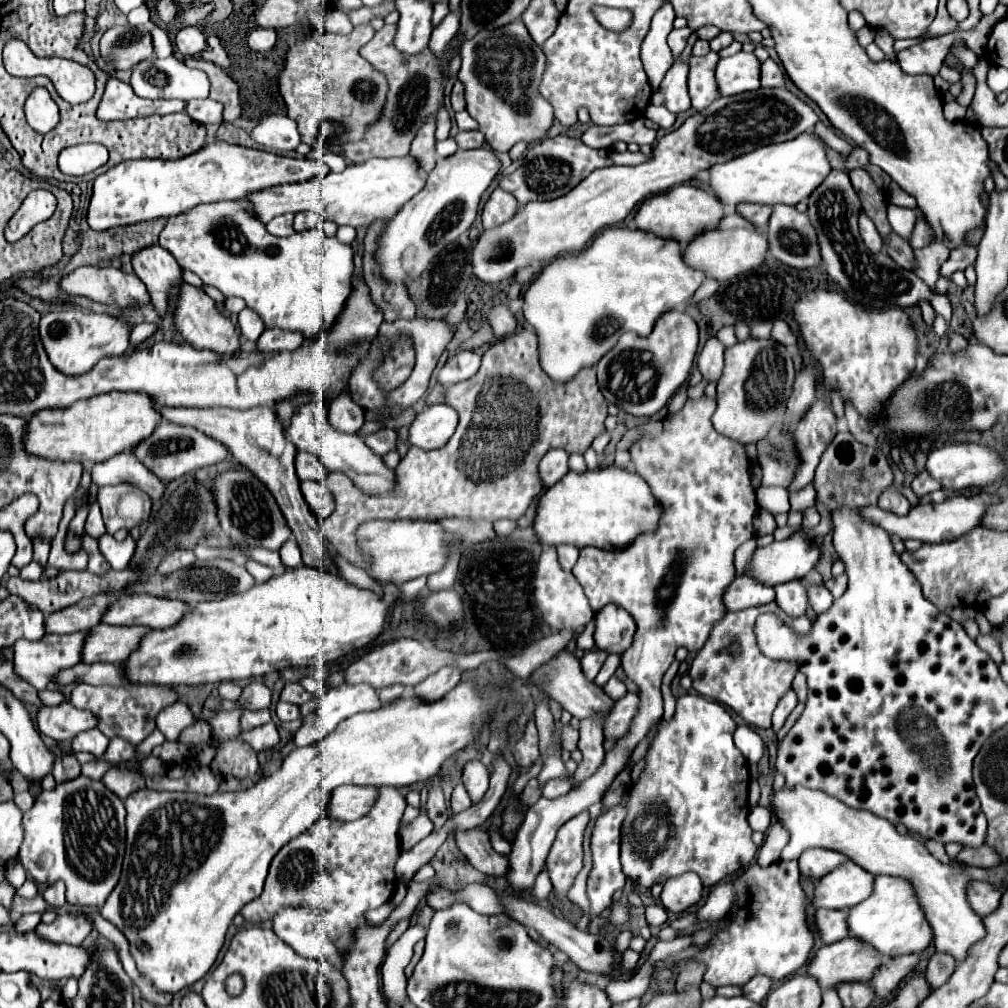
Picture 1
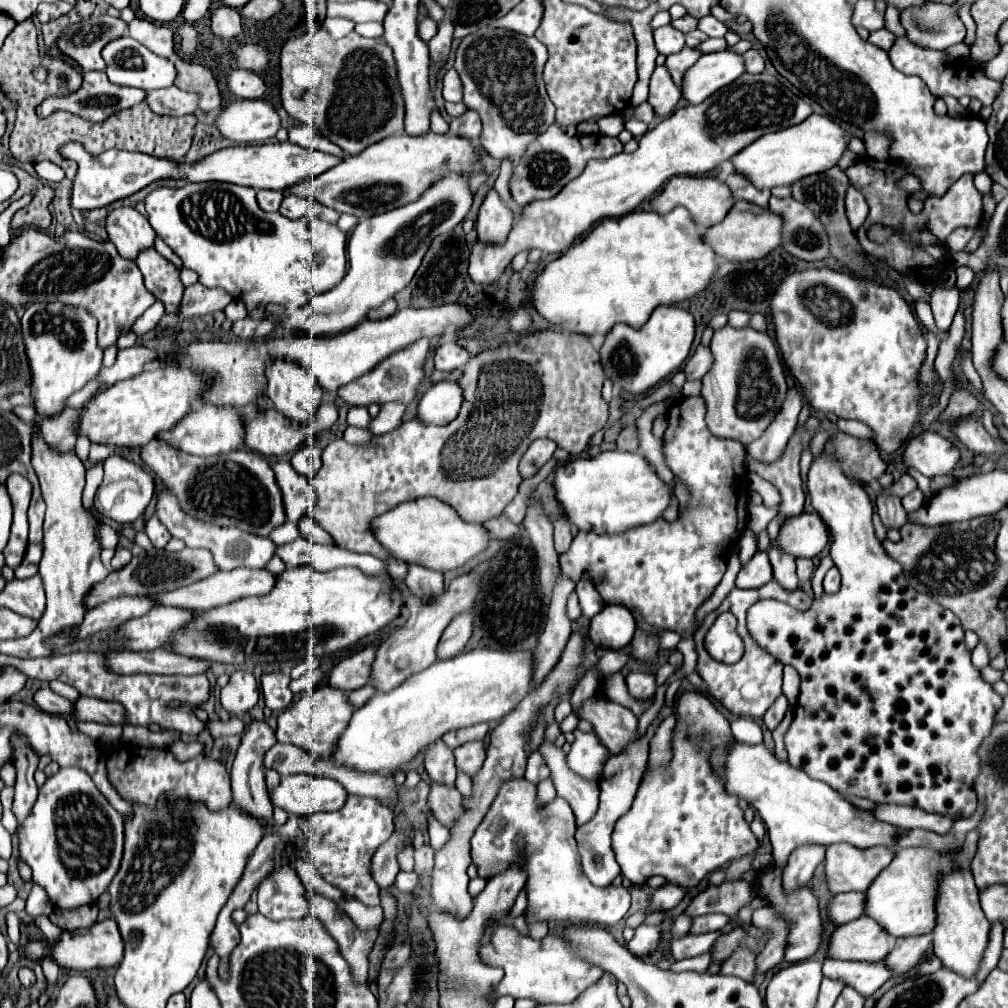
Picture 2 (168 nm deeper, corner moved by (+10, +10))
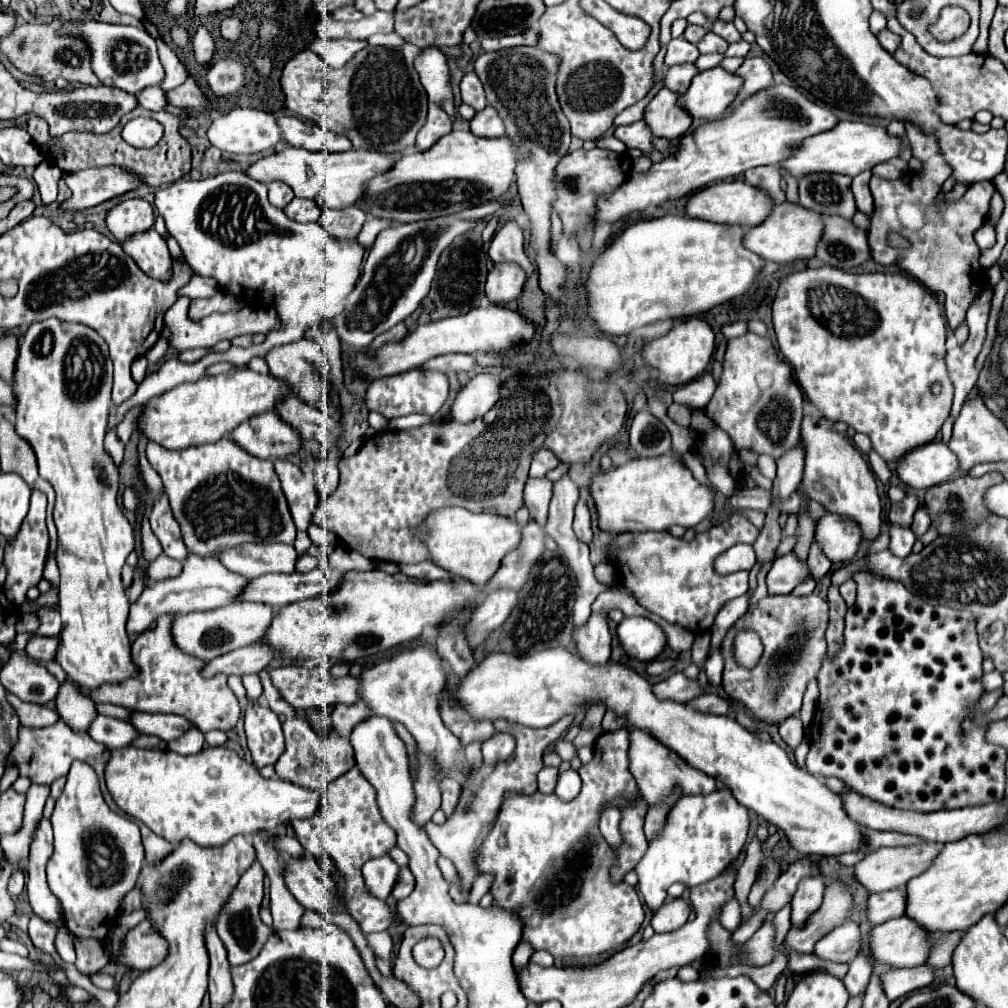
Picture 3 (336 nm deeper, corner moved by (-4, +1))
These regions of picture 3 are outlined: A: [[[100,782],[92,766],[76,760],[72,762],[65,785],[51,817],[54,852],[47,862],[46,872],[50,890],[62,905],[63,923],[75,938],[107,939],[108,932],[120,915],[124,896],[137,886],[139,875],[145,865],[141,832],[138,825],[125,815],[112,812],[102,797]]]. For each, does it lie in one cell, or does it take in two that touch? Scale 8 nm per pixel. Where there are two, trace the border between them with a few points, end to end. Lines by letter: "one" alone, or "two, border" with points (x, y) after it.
A: one

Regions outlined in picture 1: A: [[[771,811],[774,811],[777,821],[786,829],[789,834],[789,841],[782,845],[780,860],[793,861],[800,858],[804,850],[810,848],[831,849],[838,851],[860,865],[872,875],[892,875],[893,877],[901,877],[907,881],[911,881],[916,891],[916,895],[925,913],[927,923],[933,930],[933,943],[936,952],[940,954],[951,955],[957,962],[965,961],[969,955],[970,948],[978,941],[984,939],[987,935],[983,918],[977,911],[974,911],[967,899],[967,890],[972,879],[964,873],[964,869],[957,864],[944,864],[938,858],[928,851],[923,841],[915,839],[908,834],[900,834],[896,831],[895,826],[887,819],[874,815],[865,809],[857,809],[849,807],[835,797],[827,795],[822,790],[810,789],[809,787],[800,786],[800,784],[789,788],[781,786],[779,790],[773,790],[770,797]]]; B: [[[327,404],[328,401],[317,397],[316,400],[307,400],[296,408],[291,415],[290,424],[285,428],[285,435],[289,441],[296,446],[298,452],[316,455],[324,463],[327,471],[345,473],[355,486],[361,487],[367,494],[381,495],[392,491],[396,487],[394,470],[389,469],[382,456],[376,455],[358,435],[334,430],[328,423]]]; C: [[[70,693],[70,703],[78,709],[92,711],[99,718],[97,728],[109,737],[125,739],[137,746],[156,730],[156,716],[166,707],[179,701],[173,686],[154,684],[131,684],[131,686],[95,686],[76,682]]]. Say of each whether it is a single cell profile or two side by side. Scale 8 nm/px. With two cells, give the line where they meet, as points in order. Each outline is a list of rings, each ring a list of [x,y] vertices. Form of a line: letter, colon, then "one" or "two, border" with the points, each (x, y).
A: one
B: one
C: one

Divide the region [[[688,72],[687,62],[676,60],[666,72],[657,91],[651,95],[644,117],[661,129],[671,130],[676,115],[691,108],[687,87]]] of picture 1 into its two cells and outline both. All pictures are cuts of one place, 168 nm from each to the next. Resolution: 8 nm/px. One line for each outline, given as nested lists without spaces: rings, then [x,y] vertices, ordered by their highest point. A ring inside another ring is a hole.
[[[675,61],[666,72],[656,92],[653,92],[649,104],[664,106],[673,115],[691,108],[691,99],[687,87],[689,65]]]
[[[648,104],[644,117],[653,121],[659,128],[669,130],[671,130],[676,120],[676,116],[670,113],[664,106],[651,104]]]

